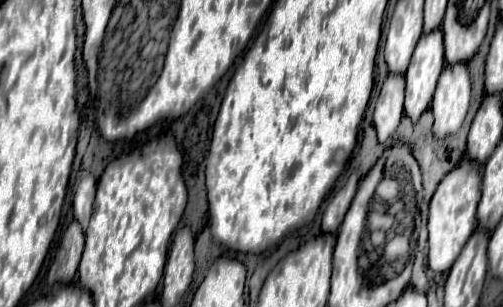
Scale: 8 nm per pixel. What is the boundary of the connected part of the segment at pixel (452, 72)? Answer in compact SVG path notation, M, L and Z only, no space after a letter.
M448 64L438 80L432 100L436 138L448 138L462 128L470 108L470 92L472 86L466 64Z

